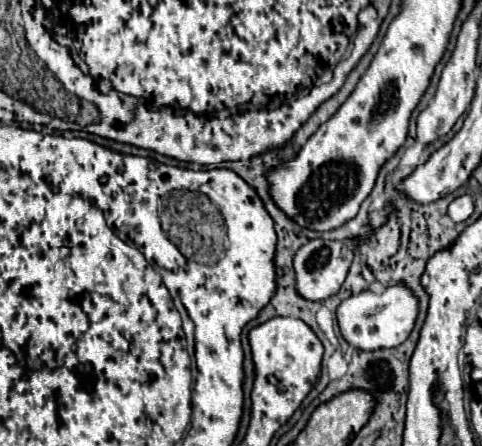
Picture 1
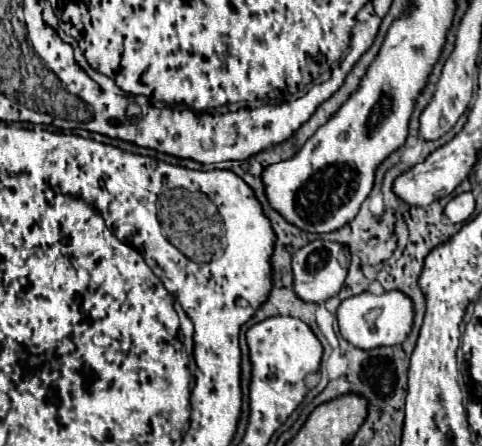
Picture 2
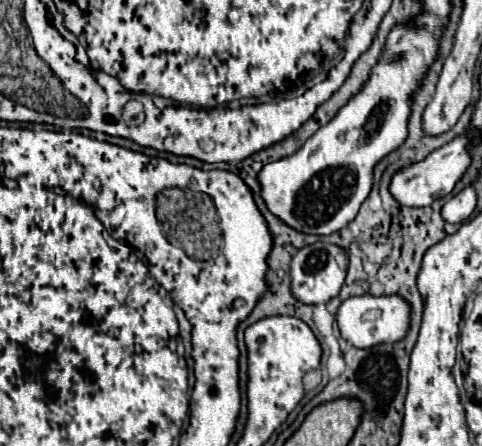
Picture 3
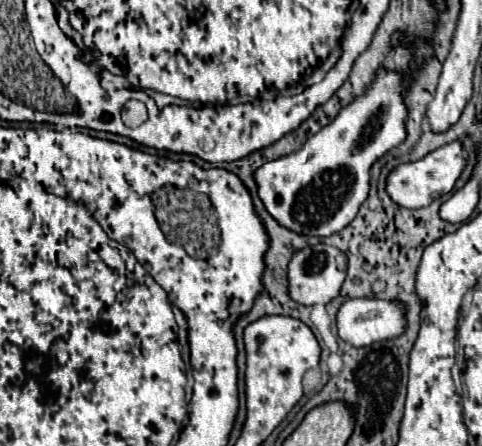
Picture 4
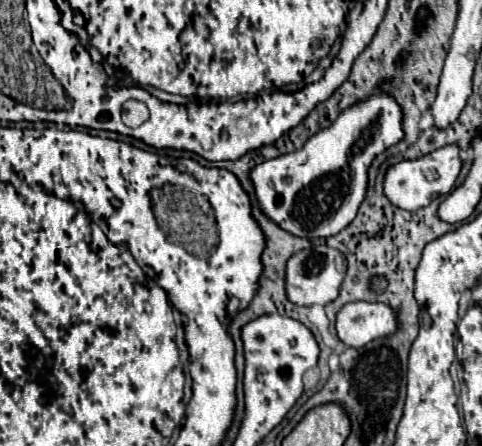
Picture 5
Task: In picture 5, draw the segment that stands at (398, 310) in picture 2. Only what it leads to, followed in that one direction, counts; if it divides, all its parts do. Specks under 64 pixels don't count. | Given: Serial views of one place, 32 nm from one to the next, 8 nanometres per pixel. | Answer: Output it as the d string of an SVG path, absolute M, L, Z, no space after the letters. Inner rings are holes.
M348 302L336 316L338 338L352 348L396 334L400 328L398 312L384 302Z

